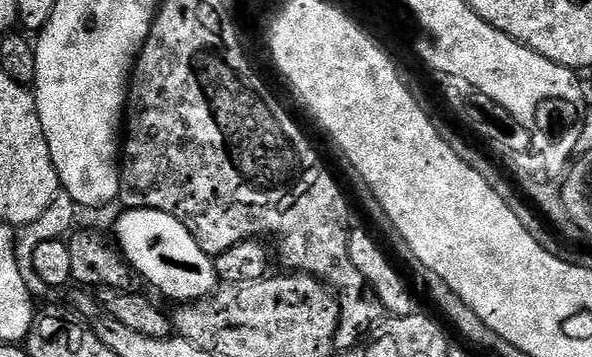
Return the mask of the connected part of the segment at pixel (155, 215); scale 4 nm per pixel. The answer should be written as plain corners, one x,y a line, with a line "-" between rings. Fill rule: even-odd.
125,209
117,219
117,241
124,260
138,276
145,275
145,279
157,291
162,291
169,299
174,299
174,304
191,303
195,299
204,299
206,295
212,295
218,290
219,280
214,260
191,237
191,233
175,217
171,217
162,211
151,209

